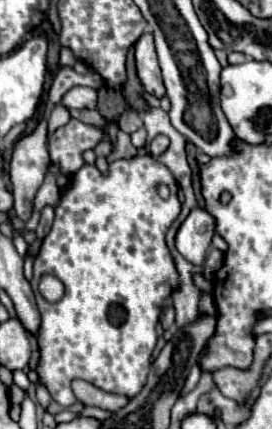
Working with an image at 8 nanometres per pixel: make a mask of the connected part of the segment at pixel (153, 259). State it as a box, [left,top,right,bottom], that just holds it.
[31,155,181,407]

